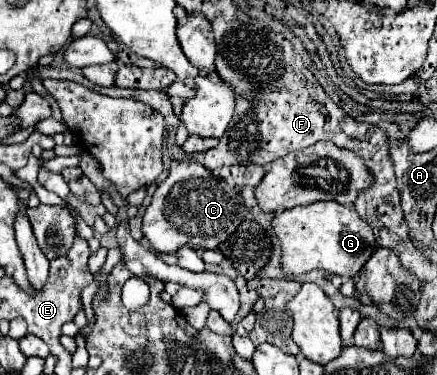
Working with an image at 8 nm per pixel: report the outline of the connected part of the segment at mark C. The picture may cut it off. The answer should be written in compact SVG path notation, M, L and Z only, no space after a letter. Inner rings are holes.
M172 160L168 178L158 184L152 204L146 208L142 232L156 252L174 254L182 246L190 246L194 250L214 250L238 230L246 212L250 210L244 206L238 188L212 176L212 172L200 162ZM200 234L204 234L204 238L200 238Z

